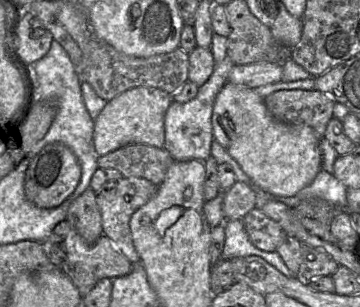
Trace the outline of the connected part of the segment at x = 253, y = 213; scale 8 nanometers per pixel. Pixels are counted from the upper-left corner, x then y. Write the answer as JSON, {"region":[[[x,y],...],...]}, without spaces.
{"region":[[[255,207],[242,218],[251,243],[266,252],[275,252],[287,234],[274,220]]]}

